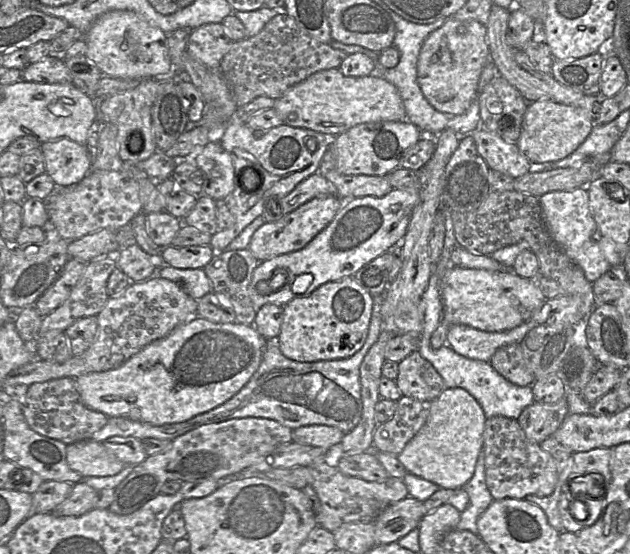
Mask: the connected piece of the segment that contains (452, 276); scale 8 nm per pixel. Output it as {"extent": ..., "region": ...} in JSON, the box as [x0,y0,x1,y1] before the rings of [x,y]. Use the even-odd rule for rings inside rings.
{"extent":[430,266,546,349],"region":[[[451,266],[442,277],[442,319],[430,338],[430,345],[433,349],[442,347],[453,325],[496,332],[513,329],[529,321],[546,299],[533,279],[521,277],[512,269],[489,271]]]}

